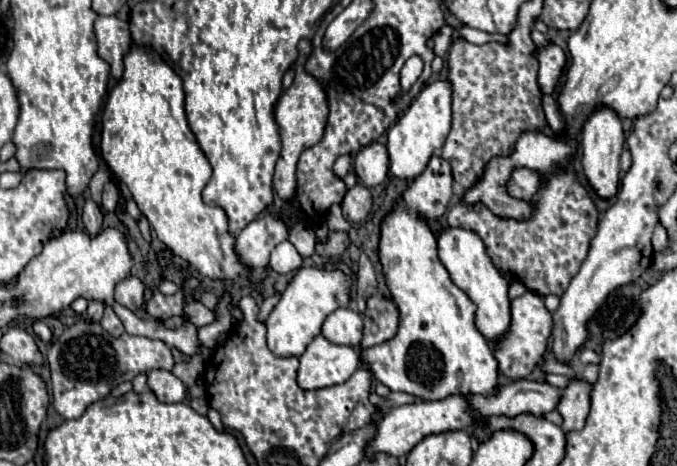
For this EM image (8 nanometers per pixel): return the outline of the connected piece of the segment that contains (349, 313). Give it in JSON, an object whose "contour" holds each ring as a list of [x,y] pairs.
{"contour":[[[338,308],[324,320],[322,336],[332,344],[358,348],[362,340],[362,316],[352,308]]]}

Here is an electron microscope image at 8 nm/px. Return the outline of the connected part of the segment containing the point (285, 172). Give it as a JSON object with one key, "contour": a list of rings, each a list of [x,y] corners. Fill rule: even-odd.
{"contour":[[[300,66],[296,70],[296,78],[292,82],[292,86],[288,90],[284,90],[274,106],[274,120],[278,124],[278,132],[280,132],[280,140],[282,140],[282,152],[276,164],[276,172],[274,172],[274,192],[288,202],[294,196],[296,190],[296,162],[300,158],[300,154],[318,144],[322,134],[324,134],[324,126],[326,126],[326,118],[328,118],[328,104],[326,104],[326,94],[322,90],[322,86],[318,84],[316,78],[312,78],[310,74],[304,72],[304,68]]]}

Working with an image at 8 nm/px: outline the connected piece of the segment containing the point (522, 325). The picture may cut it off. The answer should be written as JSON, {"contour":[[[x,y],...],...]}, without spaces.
{"contour":[[[524,292],[520,298],[512,300],[510,318],[512,320],[506,334],[502,334],[502,338],[492,344],[492,352],[498,360],[498,370],[510,380],[520,380],[536,368],[546,350],[546,342],[552,332],[552,314],[546,310],[542,296],[534,292]]]}

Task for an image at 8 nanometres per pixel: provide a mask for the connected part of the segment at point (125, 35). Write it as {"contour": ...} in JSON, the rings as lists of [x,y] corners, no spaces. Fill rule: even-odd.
{"contour":[[[114,14],[98,16],[94,28],[98,36],[98,54],[110,64],[112,78],[120,82],[124,74],[124,56],[130,52],[132,46],[130,26],[126,20],[120,20]]]}

